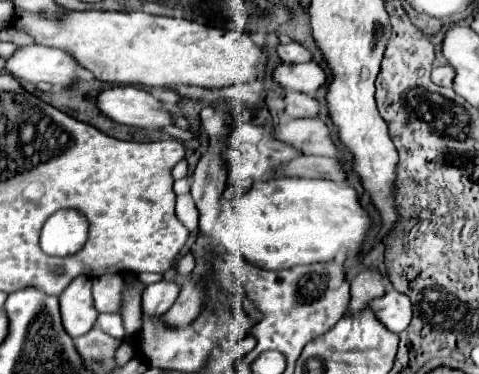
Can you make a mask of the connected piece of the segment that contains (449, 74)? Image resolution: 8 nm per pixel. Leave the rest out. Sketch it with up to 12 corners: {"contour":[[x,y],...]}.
{"contour":[[433,68],[431,80],[437,86],[453,86],[453,68]]}

